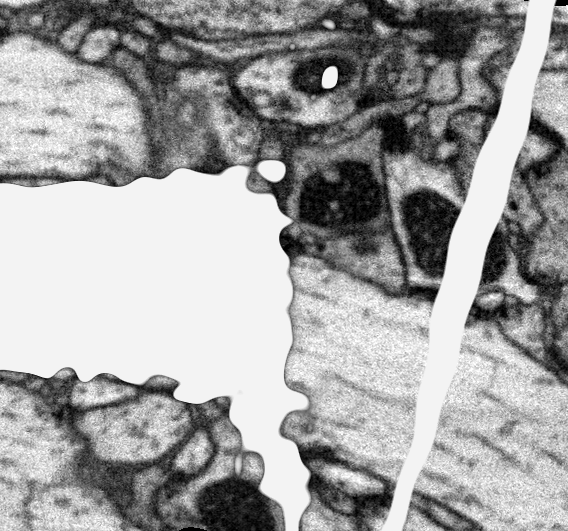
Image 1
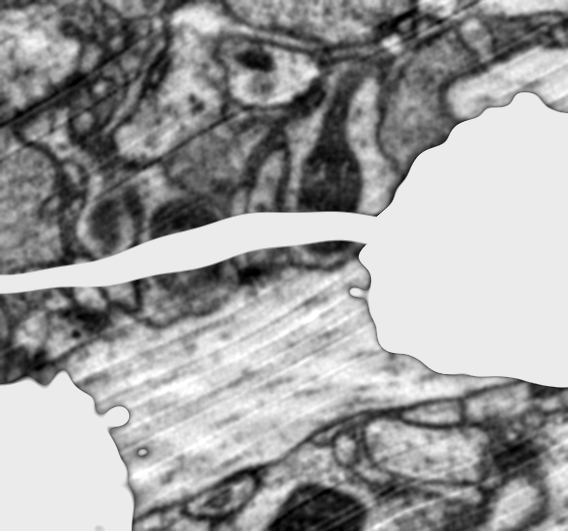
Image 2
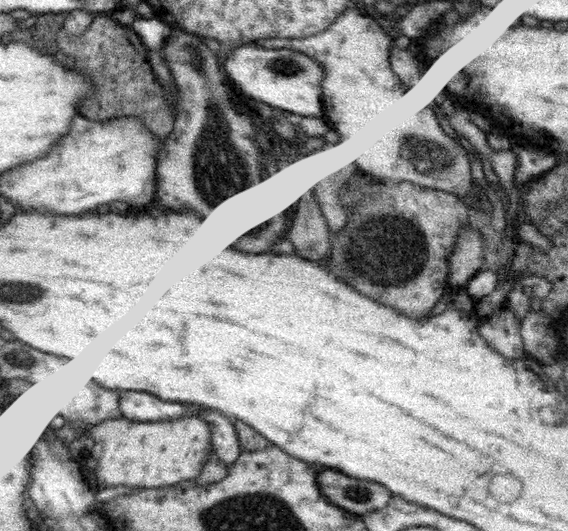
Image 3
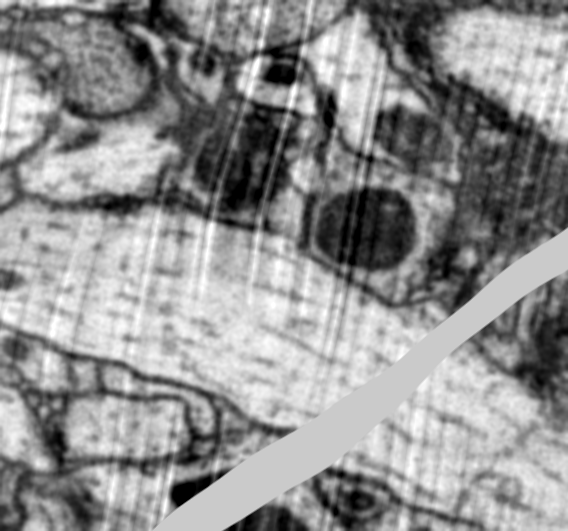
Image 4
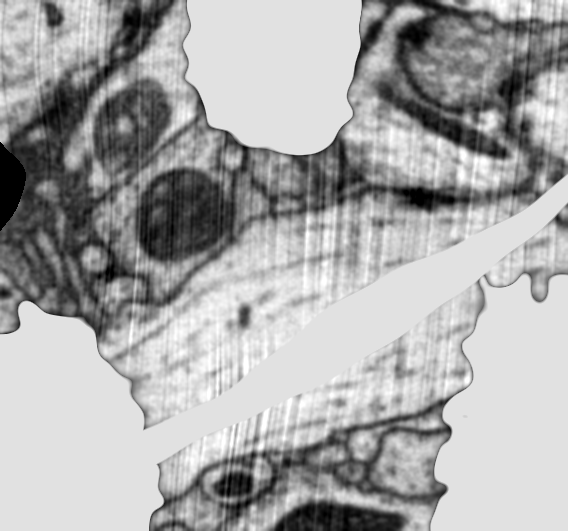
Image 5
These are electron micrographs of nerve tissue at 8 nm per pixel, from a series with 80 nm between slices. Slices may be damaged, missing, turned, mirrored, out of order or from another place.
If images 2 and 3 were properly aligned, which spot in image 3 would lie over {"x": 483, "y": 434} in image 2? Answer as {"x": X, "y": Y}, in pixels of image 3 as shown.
{"x": 97, "y": 428}

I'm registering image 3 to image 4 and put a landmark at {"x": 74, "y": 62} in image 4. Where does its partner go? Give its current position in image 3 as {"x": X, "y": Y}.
{"x": 74, "y": 64}

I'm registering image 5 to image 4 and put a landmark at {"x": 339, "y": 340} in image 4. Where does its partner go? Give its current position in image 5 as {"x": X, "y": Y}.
{"x": 207, "y": 330}

